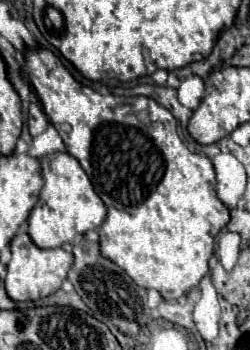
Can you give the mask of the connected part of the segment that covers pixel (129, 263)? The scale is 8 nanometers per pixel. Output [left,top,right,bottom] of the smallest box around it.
[22,49,230,301]

